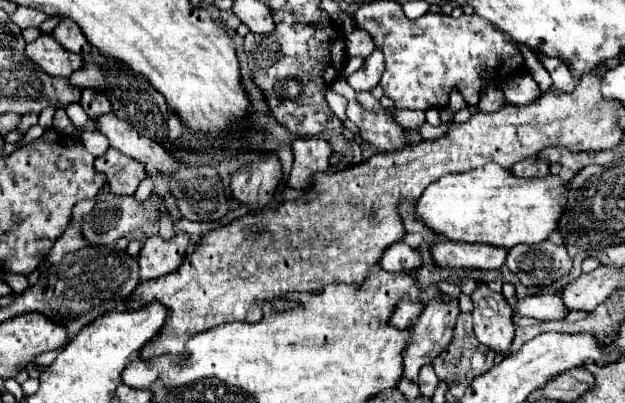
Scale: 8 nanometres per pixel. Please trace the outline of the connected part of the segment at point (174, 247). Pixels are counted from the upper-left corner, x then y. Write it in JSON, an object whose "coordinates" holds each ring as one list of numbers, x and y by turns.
{"coordinates":[[176,233,172,239,152,237,142,245,138,263,140,263,140,279,156,279,176,271,190,249,190,235]]}

